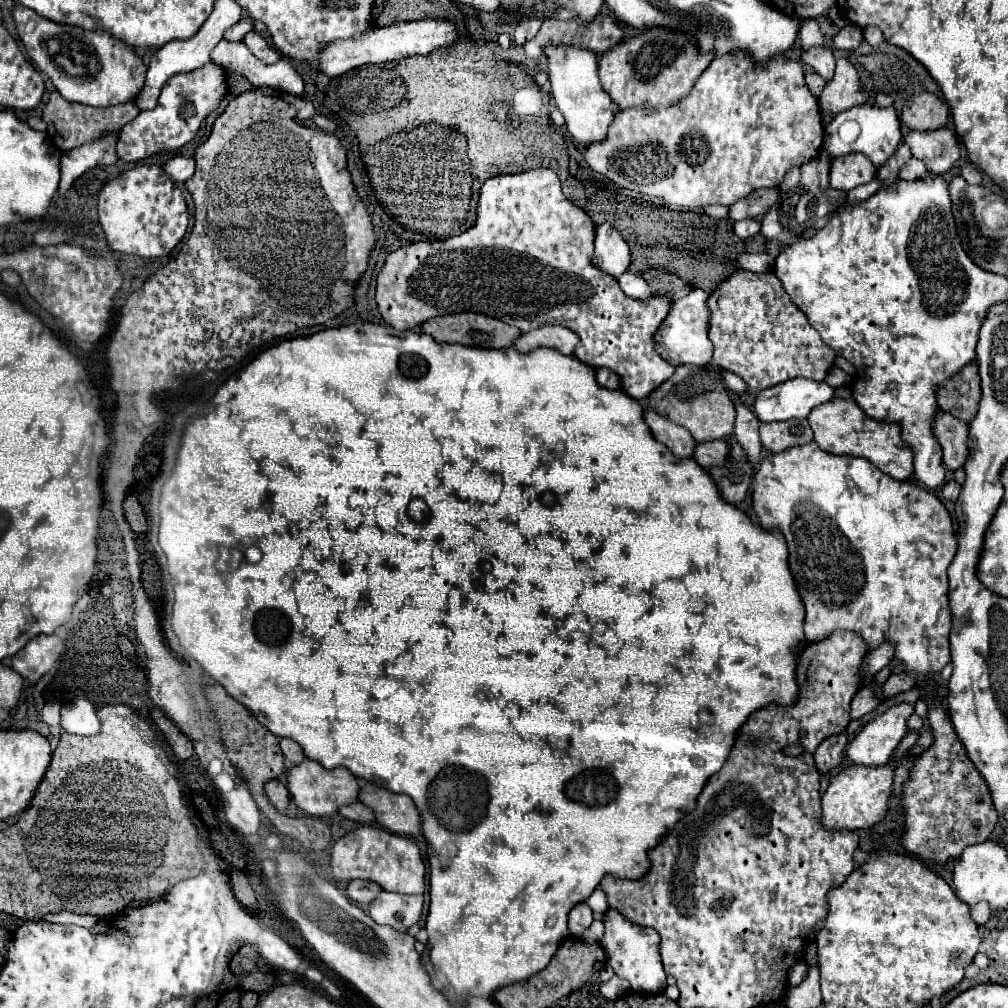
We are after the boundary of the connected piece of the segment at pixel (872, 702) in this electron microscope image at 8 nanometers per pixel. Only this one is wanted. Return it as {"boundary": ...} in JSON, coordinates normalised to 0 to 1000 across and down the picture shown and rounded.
{"boundary":[[[855,682],[847,693],[845,693],[845,699],[843,699],[843,711],[845,713],[853,713],[855,709],[867,705],[871,701],[871,691],[869,691],[869,686],[863,684],[863,682]]]}

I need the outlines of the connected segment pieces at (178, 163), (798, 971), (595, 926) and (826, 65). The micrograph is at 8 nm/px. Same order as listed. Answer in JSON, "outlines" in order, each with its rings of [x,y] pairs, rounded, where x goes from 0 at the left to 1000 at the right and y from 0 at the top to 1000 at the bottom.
{"outlines":[[[[181,154],[171,156],[171,158],[167,158],[167,160],[161,164],[163,174],[167,174],[175,184],[179,184],[179,182],[183,182],[185,178],[188,178],[190,172],[192,172],[192,166],[194,166],[192,158],[190,158],[190,156],[181,156]]],[[[796,953],[796,955],[790,955],[790,959],[786,961],[786,967],[782,969],[782,971],[784,971],[782,975],[784,975],[786,979],[788,979],[788,977],[794,977],[800,967],[802,967],[802,957],[800,957],[798,953]]],[[[587,914],[587,918],[577,926],[577,932],[581,936],[591,936],[597,932],[597,926],[599,926],[599,918],[597,914]]],[[[808,47],[802,53],[796,53],[798,63],[802,63],[812,74],[815,74],[817,80],[825,80],[827,76],[827,55],[823,47]]]]}

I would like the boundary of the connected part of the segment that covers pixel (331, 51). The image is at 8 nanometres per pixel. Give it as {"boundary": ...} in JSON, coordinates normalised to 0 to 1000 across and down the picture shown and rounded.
{"boundary":[[[438,19],[391,23],[385,27],[369,25],[363,31],[349,35],[347,39],[333,39],[323,47],[319,47],[315,55],[315,70],[325,76],[333,76],[363,63],[383,63],[383,61],[397,61],[409,55],[425,55],[435,47],[442,47],[450,43],[454,35],[456,31],[446,21],[438,21]]]}

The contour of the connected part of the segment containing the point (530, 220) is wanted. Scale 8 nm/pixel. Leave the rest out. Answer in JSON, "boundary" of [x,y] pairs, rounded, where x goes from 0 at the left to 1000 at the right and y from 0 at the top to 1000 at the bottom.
{"boundary":[[[530,168],[530,170],[522,170],[522,172],[512,172],[512,174],[494,174],[488,176],[484,180],[480,180],[480,184],[476,186],[476,197],[474,197],[474,205],[472,205],[472,221],[462,227],[458,233],[452,235],[444,235],[438,239],[415,239],[415,241],[407,241],[401,243],[393,249],[389,249],[383,259],[379,269],[375,271],[375,285],[373,285],[373,301],[377,307],[379,316],[393,324],[395,328],[407,328],[407,326],[415,326],[421,318],[429,316],[429,314],[437,314],[437,313],[446,313],[446,311],[458,311],[458,309],[470,309],[470,311],[480,311],[492,316],[498,316],[504,322],[514,324],[518,330],[524,330],[528,326],[534,326],[538,322],[560,322],[563,326],[567,326],[569,330],[575,332],[575,340],[571,343],[569,349],[573,349],[573,356],[583,360],[585,364],[593,366],[593,364],[603,364],[607,368],[611,368],[615,372],[615,384],[619,390],[623,390],[629,396],[639,396],[643,394],[651,384],[655,384],[655,380],[659,380],[669,368],[671,364],[667,360],[663,360],[661,356],[657,356],[657,352],[653,348],[647,348],[647,338],[649,338],[649,330],[655,324],[655,320],[659,318],[659,314],[663,313],[665,307],[665,299],[661,293],[647,293],[649,297],[641,297],[641,299],[631,299],[619,293],[619,289],[615,287],[613,279],[609,275],[605,275],[603,271],[595,269],[593,265],[587,263],[587,251],[589,251],[589,231],[591,231],[591,223],[587,221],[587,217],[581,213],[579,207],[575,207],[573,203],[569,203],[567,199],[563,199],[558,189],[556,189],[556,178],[552,174],[552,170],[548,168]]]}

